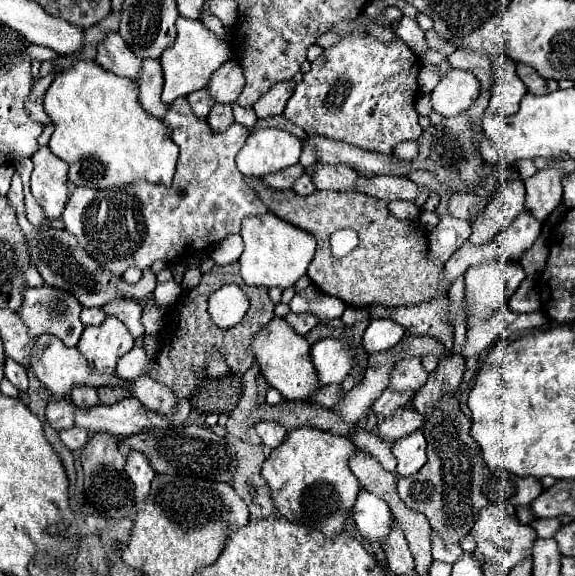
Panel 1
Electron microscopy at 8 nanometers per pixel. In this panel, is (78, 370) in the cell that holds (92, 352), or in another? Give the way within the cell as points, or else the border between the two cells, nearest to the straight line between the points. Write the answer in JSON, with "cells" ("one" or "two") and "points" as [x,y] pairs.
{"cells":"two","points":[[76,347],[93,370],[105,376],[115,372]]}

